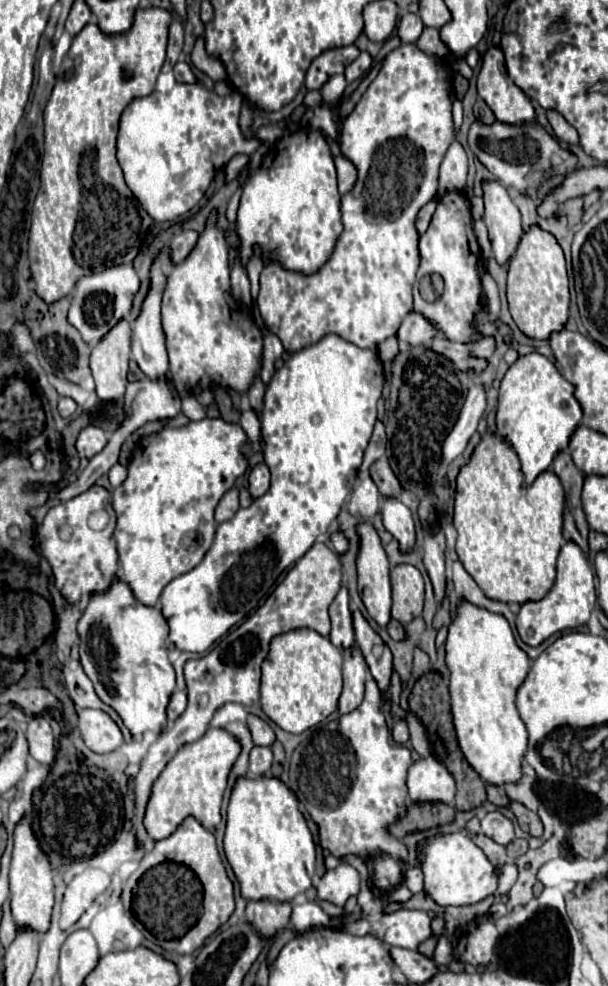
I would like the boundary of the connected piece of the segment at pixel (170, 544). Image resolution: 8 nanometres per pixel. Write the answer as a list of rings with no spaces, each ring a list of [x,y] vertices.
[[[202,418],[198,422],[190,420],[186,426],[162,428],[160,432],[144,436],[138,442],[128,466],[128,478],[112,494],[112,506],[118,516],[114,540],[122,564],[120,578],[124,578],[140,604],[156,606],[164,586],[198,566],[208,552],[216,532],[214,510],[220,498],[232,490],[236,480],[248,470],[248,458],[242,450],[246,442],[248,436],[242,426],[226,422],[224,418]]]

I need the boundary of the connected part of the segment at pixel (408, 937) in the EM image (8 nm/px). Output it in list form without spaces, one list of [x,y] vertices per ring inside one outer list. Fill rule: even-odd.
[[[398,910],[392,914],[384,914],[380,920],[358,920],[344,926],[346,932],[354,936],[376,936],[378,940],[400,946],[408,950],[416,950],[420,942],[432,936],[430,916],[422,910]]]

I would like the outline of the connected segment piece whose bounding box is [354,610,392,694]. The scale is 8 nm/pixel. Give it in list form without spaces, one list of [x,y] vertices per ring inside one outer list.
[[[358,610],[354,612],[354,632],[356,632],[356,644],[364,652],[370,674],[376,680],[380,694],[384,694],[390,686],[392,654],[388,646],[382,642],[382,638],[370,628],[370,624],[364,620],[364,616]]]

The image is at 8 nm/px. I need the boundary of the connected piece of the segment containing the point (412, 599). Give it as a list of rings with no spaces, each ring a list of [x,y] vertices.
[[[400,564],[392,568],[392,618],[400,624],[408,624],[422,614],[424,604],[424,580],[418,568]]]

